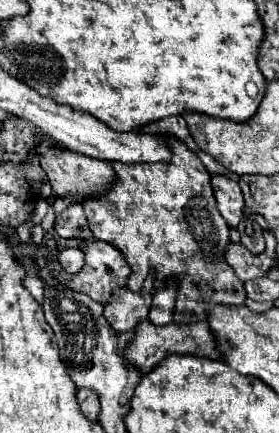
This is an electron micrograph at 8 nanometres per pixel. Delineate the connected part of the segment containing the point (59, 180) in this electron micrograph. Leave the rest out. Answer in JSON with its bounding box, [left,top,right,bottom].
[36,140,114,198]

